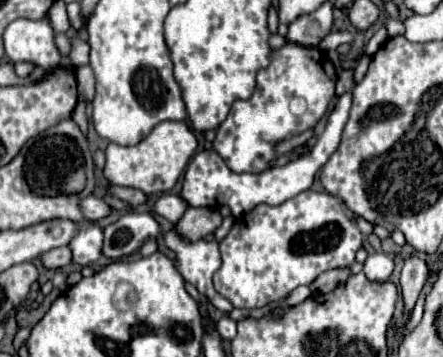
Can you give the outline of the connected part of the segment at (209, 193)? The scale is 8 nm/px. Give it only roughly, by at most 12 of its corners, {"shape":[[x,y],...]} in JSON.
{"shape":[[338,97],[312,151],[262,173],[234,173],[214,149],[184,173],[192,207],[234,217],[306,191],[338,149],[352,105]]}

